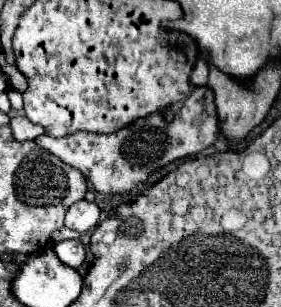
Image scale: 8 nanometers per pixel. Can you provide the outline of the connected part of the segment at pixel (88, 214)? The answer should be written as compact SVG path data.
M80 200L76 204L72 204L66 212L66 228L78 230L78 232L90 232L96 228L100 218L100 208L94 202L86 202Z

